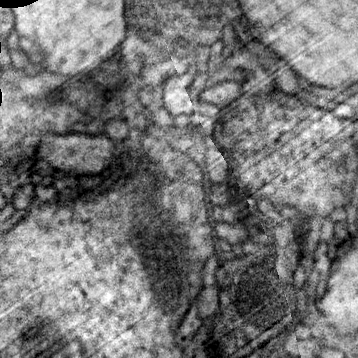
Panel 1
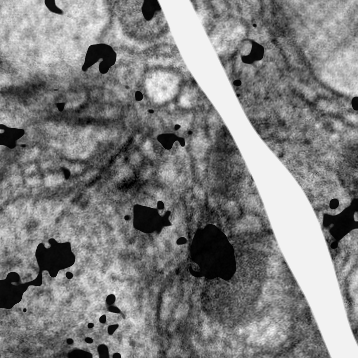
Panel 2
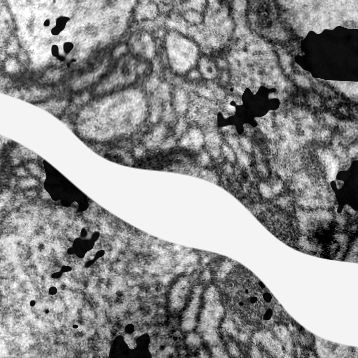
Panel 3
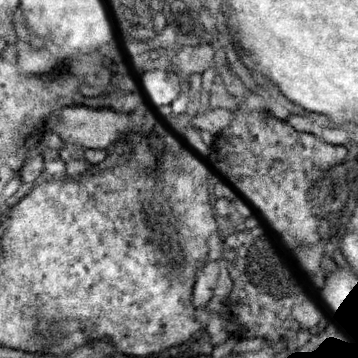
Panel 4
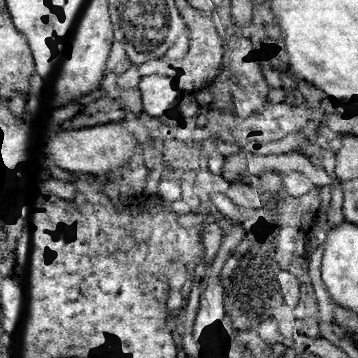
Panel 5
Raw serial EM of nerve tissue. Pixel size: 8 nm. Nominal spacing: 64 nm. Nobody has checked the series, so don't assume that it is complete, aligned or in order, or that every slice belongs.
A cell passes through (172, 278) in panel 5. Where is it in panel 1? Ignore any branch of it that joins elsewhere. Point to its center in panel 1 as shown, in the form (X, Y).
(185, 335)

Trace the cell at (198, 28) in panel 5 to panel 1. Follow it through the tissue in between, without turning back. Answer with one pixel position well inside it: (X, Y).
(204, 36)

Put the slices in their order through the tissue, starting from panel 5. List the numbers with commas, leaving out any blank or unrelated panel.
5, 3, 2, 4, 1

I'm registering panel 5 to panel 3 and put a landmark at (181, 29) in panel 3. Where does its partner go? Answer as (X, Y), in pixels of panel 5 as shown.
(158, 72)

